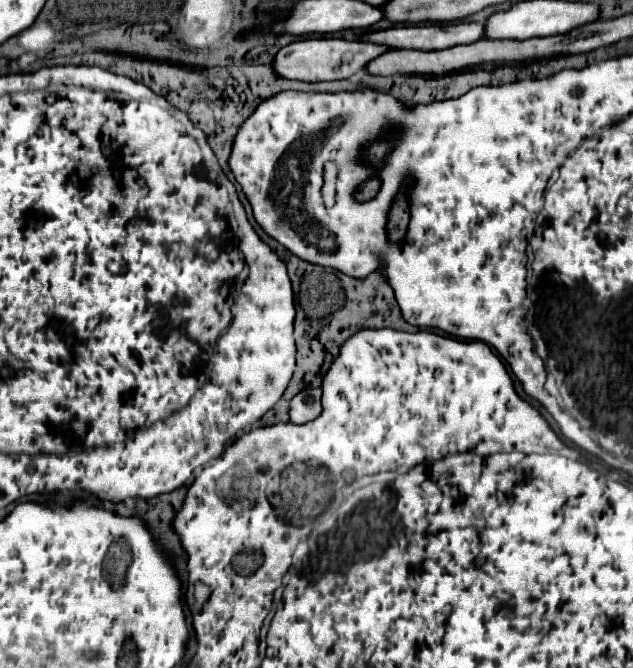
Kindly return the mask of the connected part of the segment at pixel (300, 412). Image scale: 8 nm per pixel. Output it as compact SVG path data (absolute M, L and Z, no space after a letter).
M305 388L289 402L289 420L293 424L305 424L321 412L321 388Z

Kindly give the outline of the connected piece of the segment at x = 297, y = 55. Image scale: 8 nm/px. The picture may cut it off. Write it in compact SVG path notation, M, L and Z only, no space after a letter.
M309 38L293 42L285 48L281 48L275 56L273 68L283 78L303 80L303 82L329 82L329 80L343 80L351 78L355 72L367 68L367 64L375 58L379 58L383 52L389 52L391 48L361 42L361 40L345 40L345 38Z

